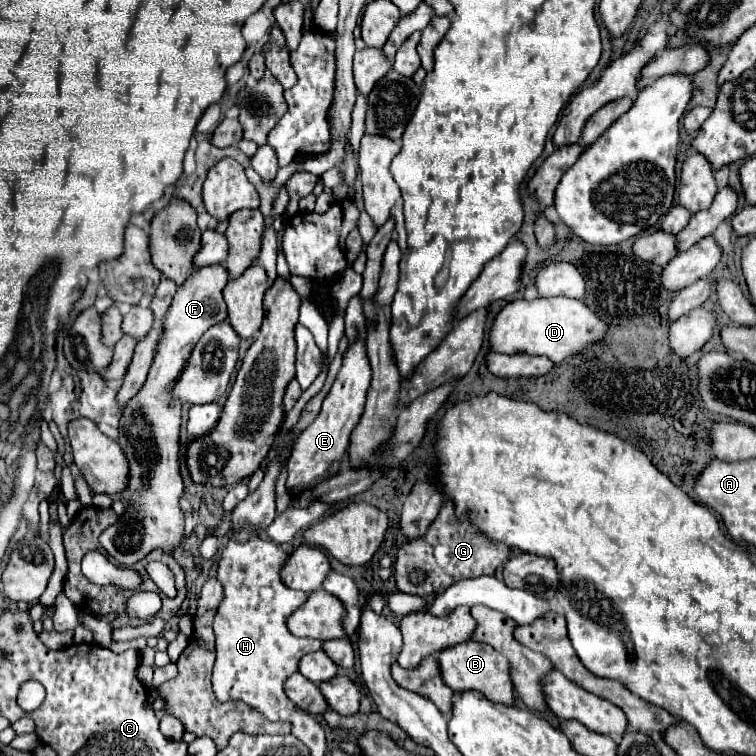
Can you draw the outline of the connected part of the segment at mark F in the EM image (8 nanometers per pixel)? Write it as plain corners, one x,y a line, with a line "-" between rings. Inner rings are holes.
222,264
206,266
192,274
172,298
166,312
162,338
156,346
156,356
150,366
148,378
140,392
130,398
122,410
118,444
128,460
128,486
130,492
128,508
118,522
108,526
100,534
102,548
126,568
132,568
154,548
174,550
184,540
184,514
180,510
180,496
184,492
184,482
180,476
180,402
172,404
172,386
188,362
192,346
200,336
214,324
226,320
226,306
222,298
222,288
228,282
228,272

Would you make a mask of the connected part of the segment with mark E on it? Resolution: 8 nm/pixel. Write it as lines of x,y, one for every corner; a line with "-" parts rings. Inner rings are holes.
356,338
344,352
342,368
328,396
322,402
320,414
294,442
294,450
288,460
288,480
286,480
288,490
306,490
308,486
324,478
324,472
330,468
332,462
344,456
350,434
362,416
368,386
370,386
370,362
366,356
366,342
362,338

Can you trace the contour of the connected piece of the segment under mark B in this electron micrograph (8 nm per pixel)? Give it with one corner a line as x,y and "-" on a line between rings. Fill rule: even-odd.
468,640
458,646
442,650
438,654
438,662
440,662
444,682
454,692
476,690
476,692
482,692
492,702
500,702
500,704
508,704
508,706
514,704
514,686
512,686
512,678
510,678
508,660
492,646
476,642
476,640

